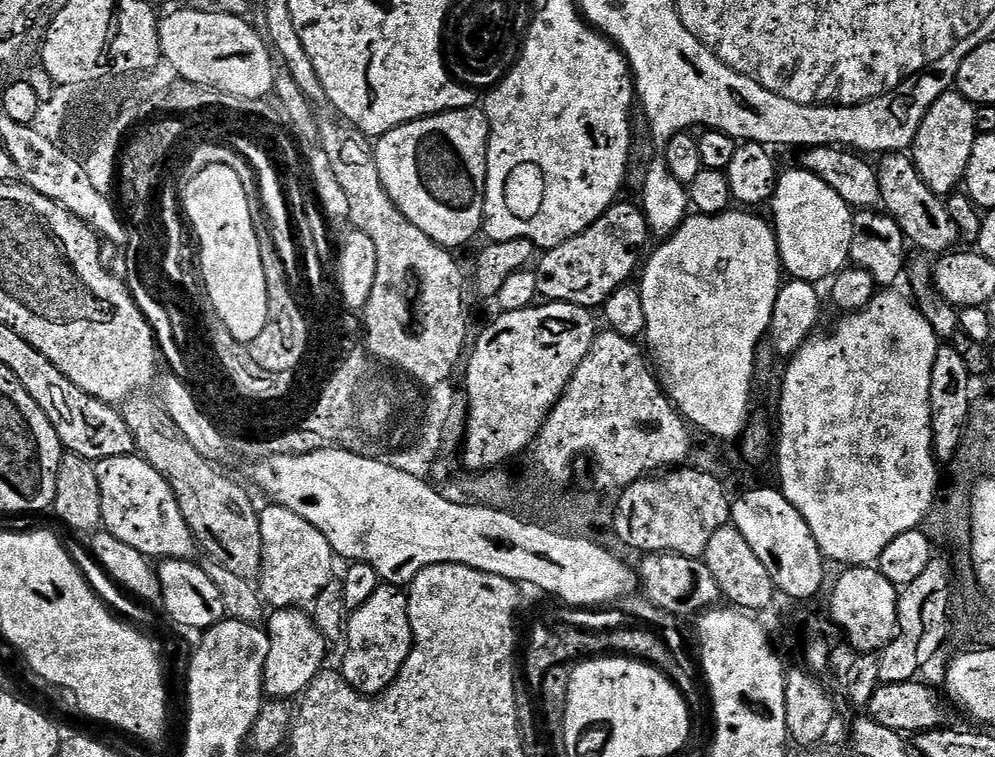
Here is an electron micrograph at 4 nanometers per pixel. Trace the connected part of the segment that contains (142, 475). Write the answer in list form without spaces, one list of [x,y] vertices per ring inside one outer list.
[[[139,454],[98,460],[95,466],[98,491],[102,493],[103,531],[114,534],[118,542],[134,546],[134,550],[156,562],[195,557],[197,538],[183,517],[175,490],[154,466]]]

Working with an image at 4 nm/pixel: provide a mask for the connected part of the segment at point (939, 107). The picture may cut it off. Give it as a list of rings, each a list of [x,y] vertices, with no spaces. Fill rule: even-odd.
[[[949,90],[943,92],[926,110],[922,118],[922,126],[918,126],[918,134],[914,138],[910,155],[916,163],[918,174],[934,194],[942,198],[949,197],[964,183],[966,166],[970,162],[970,150],[974,146],[976,130],[977,105],[972,104],[960,92]]]

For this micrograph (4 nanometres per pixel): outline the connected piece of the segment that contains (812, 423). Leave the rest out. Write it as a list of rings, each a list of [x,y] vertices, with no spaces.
[[[880,290],[877,291],[873,300],[869,302],[860,312],[849,312],[841,315],[840,321],[837,322],[833,328],[821,327],[819,330],[812,333],[809,336],[808,341],[804,343],[802,347],[798,349],[796,355],[791,357],[787,361],[788,369],[784,372],[784,385],[780,388],[780,432],[778,428],[778,443],[775,445],[775,455],[780,455],[780,481],[778,481],[778,487],[784,496],[792,505],[794,510],[798,510],[798,514],[802,514],[802,518],[806,522],[806,526],[810,526],[810,530],[814,534],[814,542],[818,542],[820,551],[824,553],[825,557],[829,561],[837,560],[840,566],[872,566],[877,563],[882,554],[882,550],[886,550],[886,546],[890,546],[890,542],[894,542],[894,538],[898,538],[898,534],[906,534],[907,532],[914,532],[919,529],[924,519],[927,518],[927,514],[931,509],[933,503],[935,503],[938,497],[938,491],[936,491],[936,467],[938,467],[938,461],[932,450],[932,415],[930,414],[930,374],[934,374],[934,358],[938,354],[942,341],[936,336],[933,326],[930,326],[930,322],[923,317],[920,313],[917,305],[913,303],[907,296],[903,296],[902,293],[896,292],[897,290]]]

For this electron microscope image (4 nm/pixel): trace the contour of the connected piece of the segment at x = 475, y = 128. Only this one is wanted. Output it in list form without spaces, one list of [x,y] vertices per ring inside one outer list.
[[[483,107],[439,112],[437,116],[423,116],[420,120],[398,126],[375,141],[374,155],[382,186],[398,210],[402,210],[404,217],[434,243],[457,250],[470,243],[476,235],[481,235],[488,169],[488,119]]]

